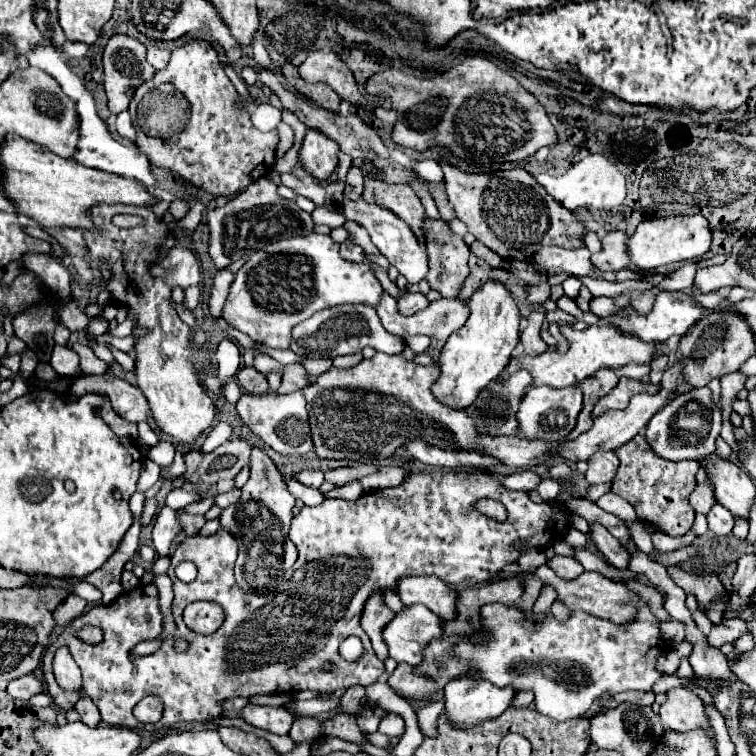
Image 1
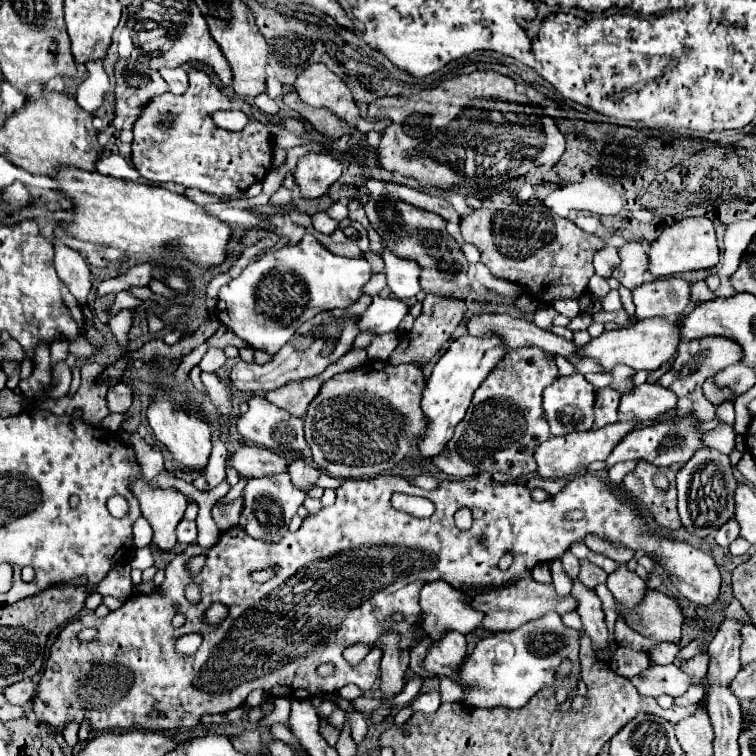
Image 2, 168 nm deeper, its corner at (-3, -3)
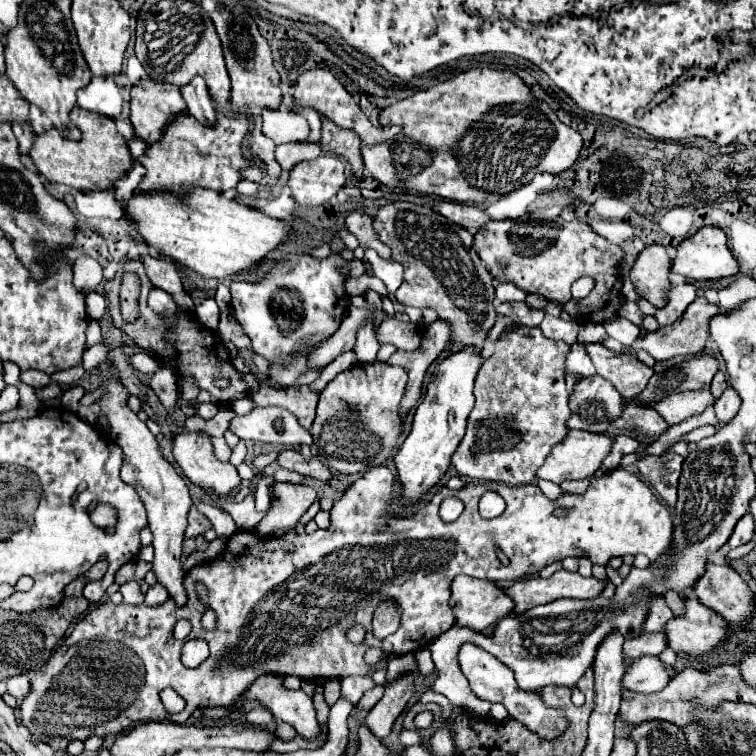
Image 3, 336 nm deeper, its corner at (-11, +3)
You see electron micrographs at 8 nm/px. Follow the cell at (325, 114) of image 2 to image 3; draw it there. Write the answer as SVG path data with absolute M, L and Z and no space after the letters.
M322 121L322 151L334 153L350 163L352 175L362 181L364 179L364 165L360 155L360 137L348 129L336 129L330 121Z

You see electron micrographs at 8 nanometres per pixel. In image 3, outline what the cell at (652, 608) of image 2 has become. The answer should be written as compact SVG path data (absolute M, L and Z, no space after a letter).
M688 599L684 607L686 613L666 625L668 647L678 655L702 657L728 639L728 621L724 621L724 617L702 605L698 599Z

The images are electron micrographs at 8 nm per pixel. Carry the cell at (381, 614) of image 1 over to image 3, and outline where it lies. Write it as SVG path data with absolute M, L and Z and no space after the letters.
M402 675L396 681L388 683L384 697L372 707L372 711L366 715L364 725L378 737L384 739L390 731L398 715L404 711L408 699L414 693L414 677Z

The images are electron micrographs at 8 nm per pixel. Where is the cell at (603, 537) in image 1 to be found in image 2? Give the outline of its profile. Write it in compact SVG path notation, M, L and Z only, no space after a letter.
M618 563L618 569L608 575L606 587L612 591L618 603L624 603L628 607L634 607L646 591L644 579L640 579L634 571L630 571L626 563Z

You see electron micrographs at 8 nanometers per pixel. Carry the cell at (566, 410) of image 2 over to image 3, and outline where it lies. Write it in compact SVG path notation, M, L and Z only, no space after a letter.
M600 375L586 377L576 383L570 399L572 417L568 429L582 429L590 433L606 433L608 425L622 415L622 395Z

